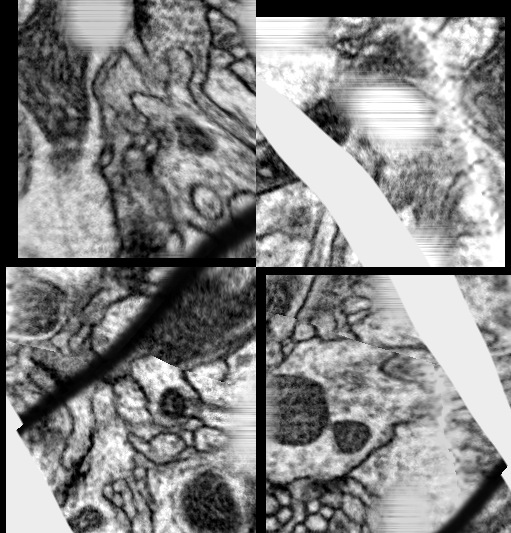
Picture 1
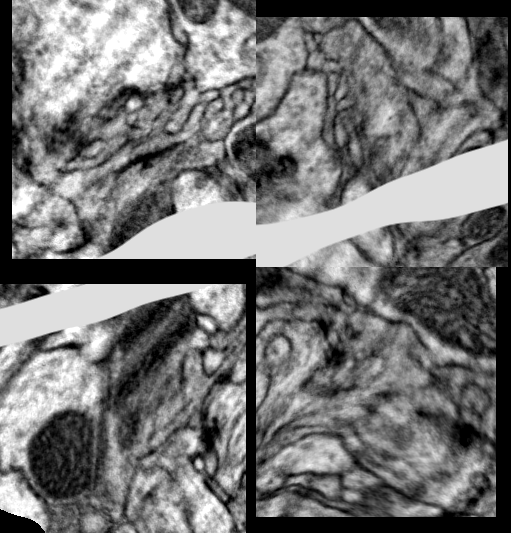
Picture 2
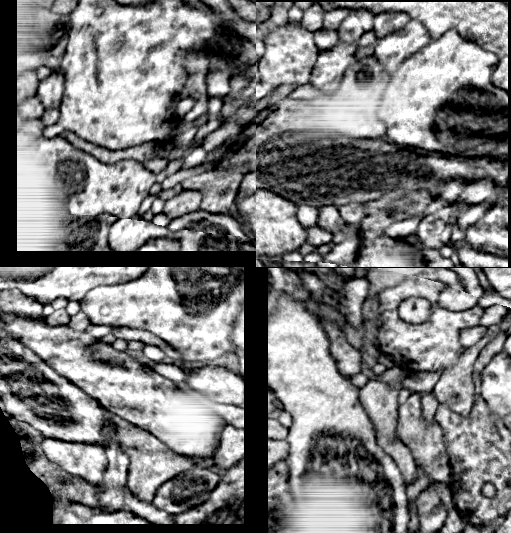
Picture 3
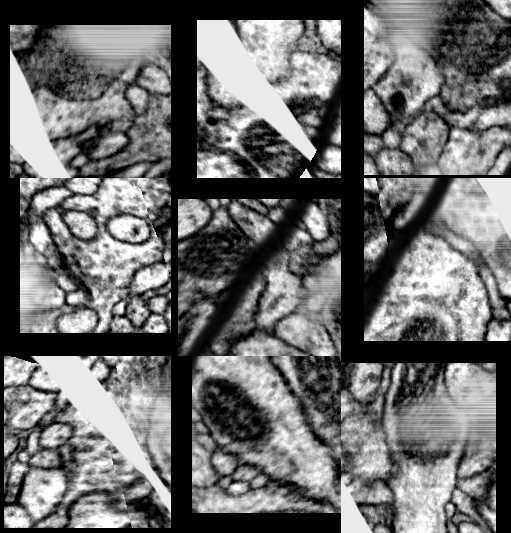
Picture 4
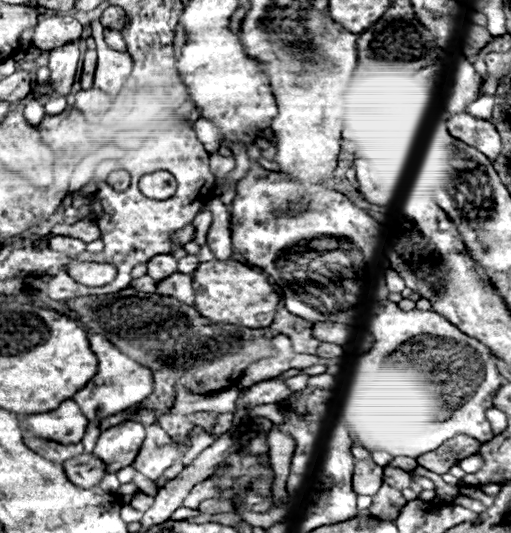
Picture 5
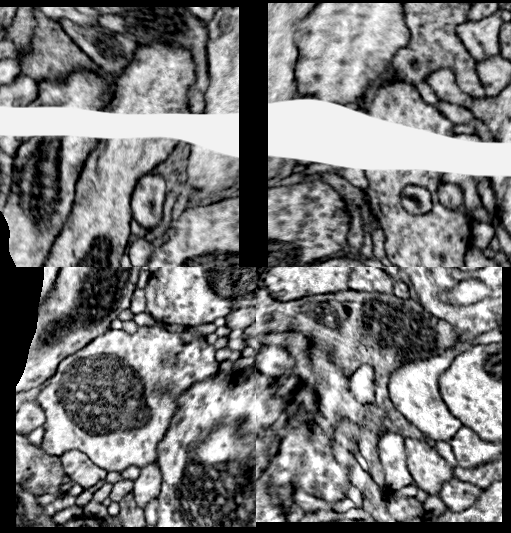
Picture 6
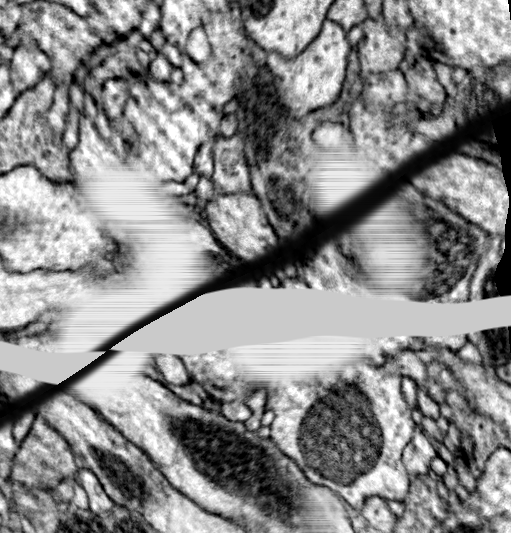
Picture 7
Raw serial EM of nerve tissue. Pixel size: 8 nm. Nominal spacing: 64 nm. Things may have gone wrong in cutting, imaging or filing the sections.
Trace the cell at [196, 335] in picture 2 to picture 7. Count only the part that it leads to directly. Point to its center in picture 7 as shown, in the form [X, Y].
[203, 165]

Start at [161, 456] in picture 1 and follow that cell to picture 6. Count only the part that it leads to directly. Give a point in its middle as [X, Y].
[456, 496]

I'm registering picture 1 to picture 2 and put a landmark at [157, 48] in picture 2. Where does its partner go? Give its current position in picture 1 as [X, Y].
[413, 445]

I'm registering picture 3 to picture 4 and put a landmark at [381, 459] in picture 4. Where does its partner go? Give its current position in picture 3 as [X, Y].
[377, 430]

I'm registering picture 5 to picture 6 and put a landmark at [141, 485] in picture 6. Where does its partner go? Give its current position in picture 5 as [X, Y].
[371, 469]

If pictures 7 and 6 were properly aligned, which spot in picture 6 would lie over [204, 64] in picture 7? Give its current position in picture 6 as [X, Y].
[457, 293]

